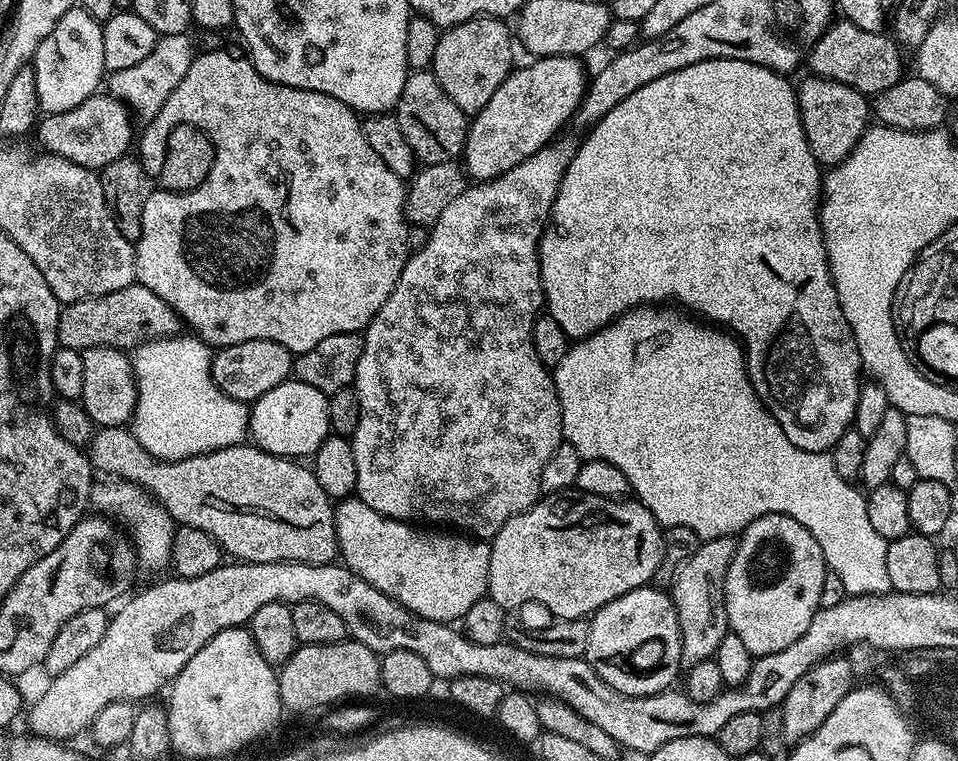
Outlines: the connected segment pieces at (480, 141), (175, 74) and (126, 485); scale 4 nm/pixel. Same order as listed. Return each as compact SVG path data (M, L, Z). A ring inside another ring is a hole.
M541 56L525 68L513 67L502 86L494 90L490 102L471 117L465 138L462 167L473 181L493 180L518 162L548 147L555 133L571 121L584 101L586 75L575 56Z
M183 32L160 36L154 50L150 50L149 57L126 70L111 73L107 77L107 91L116 99L121 100L123 104L128 105L139 119L141 116L141 121L152 120L166 102L166 98L170 98L170 94L174 94L178 82L182 82L182 78L186 78L186 70L190 70L193 58L198 55L197 49L192 49L190 37L191 35Z
M121 478L108 483L112 484L97 483L93 487L91 507L97 513L109 518L115 518L117 521L125 520L126 523L132 524L130 540L134 545L136 559L143 567L145 564L148 568L167 569L172 558L172 533L174 531L172 517L154 499L152 493L141 488L140 485Z

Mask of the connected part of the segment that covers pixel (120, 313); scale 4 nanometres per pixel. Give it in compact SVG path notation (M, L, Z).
M140 283L131 284L114 294L102 294L98 298L86 298L73 304L65 304L60 310L59 347L75 352L88 348L118 348L135 350L149 340L162 340L181 331L182 321L175 310L154 290L146 290Z

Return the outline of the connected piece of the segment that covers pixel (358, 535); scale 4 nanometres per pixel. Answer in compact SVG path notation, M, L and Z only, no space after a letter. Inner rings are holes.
M345 498L339 501L334 511L336 513L336 542L343 563L351 572L358 574L366 582L370 582L370 586L394 598L406 610L422 618L430 618L434 622L452 624L463 619L470 607L487 595L491 552L491 545L487 541L453 534L448 530L427 532L424 529L427 527L378 514L378 510L370 510L370 506L366 506L366 502L358 498Z

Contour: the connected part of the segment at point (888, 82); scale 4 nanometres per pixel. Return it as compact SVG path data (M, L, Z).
M843 18L828 25L818 42L806 56L806 64L815 75L842 82L865 94L875 94L894 86L902 78L900 72L902 49L891 35L862 30Z

